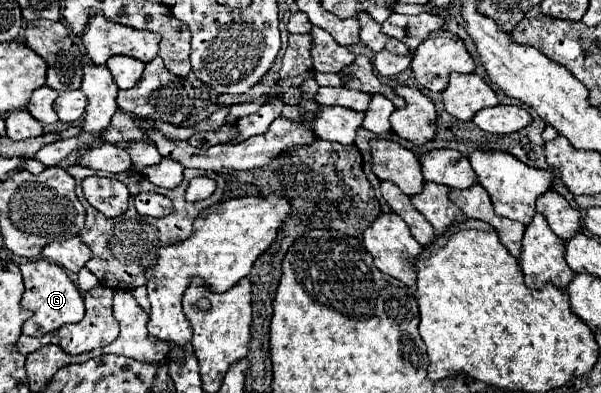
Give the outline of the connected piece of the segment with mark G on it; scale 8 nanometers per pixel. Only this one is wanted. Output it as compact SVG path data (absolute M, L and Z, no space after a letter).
M45 259L27 261L21 265L23 281L25 281L25 293L23 293L23 307L33 311L33 317L25 321L23 333L31 337L41 337L45 333L55 333L61 325L67 323L79 323L85 315L83 297L75 283L69 279L69 275L55 263L49 263Z

